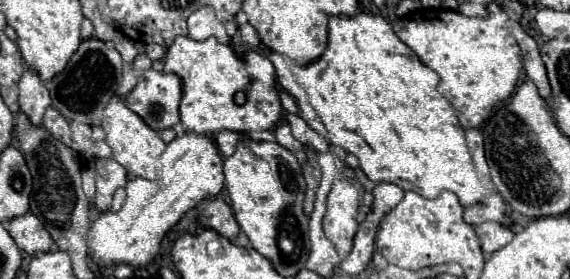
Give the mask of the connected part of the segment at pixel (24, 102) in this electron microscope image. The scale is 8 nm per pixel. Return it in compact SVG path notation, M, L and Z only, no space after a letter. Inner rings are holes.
M26 71L20 77L20 91L18 91L20 111L28 117L32 125L40 127L44 111L50 107L50 103L52 101L48 89L40 83L40 79L32 71Z

